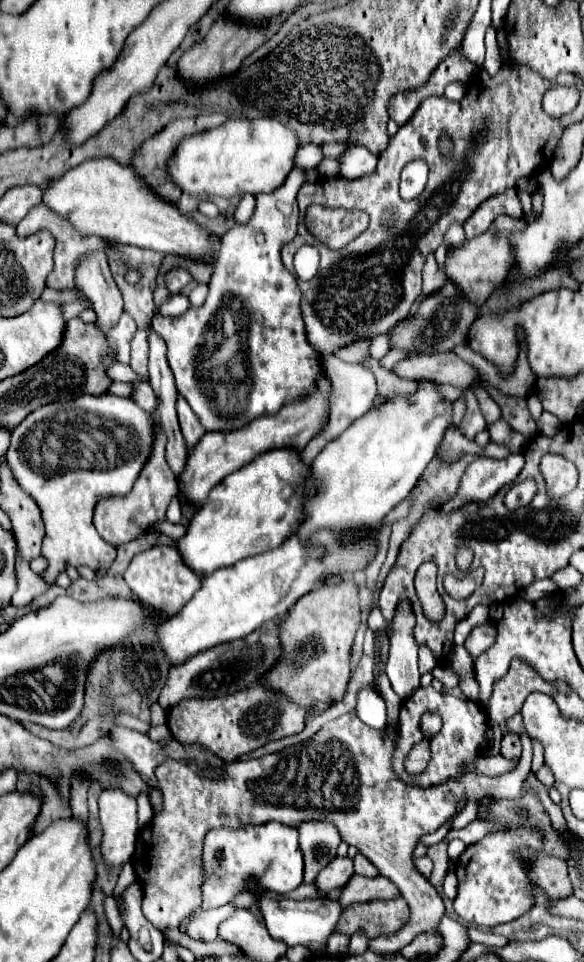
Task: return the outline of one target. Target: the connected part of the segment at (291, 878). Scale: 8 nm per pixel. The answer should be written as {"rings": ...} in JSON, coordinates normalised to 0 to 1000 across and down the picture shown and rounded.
{"rings":[[[478,854],[423,859],[413,863],[375,861],[354,865],[348,881],[348,900],[348,946],[389,940],[402,929],[413,927],[413,921],[423,915],[437,915],[443,921],[471,929],[498,927],[519,917],[519,888],[512,884],[509,863]]]}

